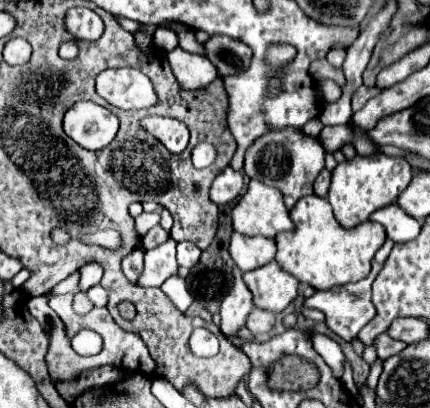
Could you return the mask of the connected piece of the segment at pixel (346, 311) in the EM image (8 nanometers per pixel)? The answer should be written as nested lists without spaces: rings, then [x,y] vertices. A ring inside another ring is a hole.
[[[386,240],[386,242],[382,244],[382,248],[376,252],[376,256],[374,256],[374,260],[372,260],[372,270],[370,270],[370,274],[368,274],[364,280],[360,280],[360,282],[356,282],[356,284],[334,286],[334,288],[330,288],[330,290],[316,290],[310,298],[304,300],[304,306],[306,306],[306,308],[322,310],[322,312],[328,316],[328,326],[330,326],[340,338],[344,338],[344,340],[348,340],[348,342],[354,340],[354,338],[358,336],[358,332],[360,332],[360,330],[372,320],[372,316],[376,314],[376,310],[374,310],[374,306],[372,306],[372,302],[370,302],[370,294],[372,294],[370,288],[372,288],[372,282],[374,282],[374,278],[378,276],[378,272],[380,272],[380,268],[382,268],[386,256],[390,254],[392,246],[394,246],[392,240]]]

